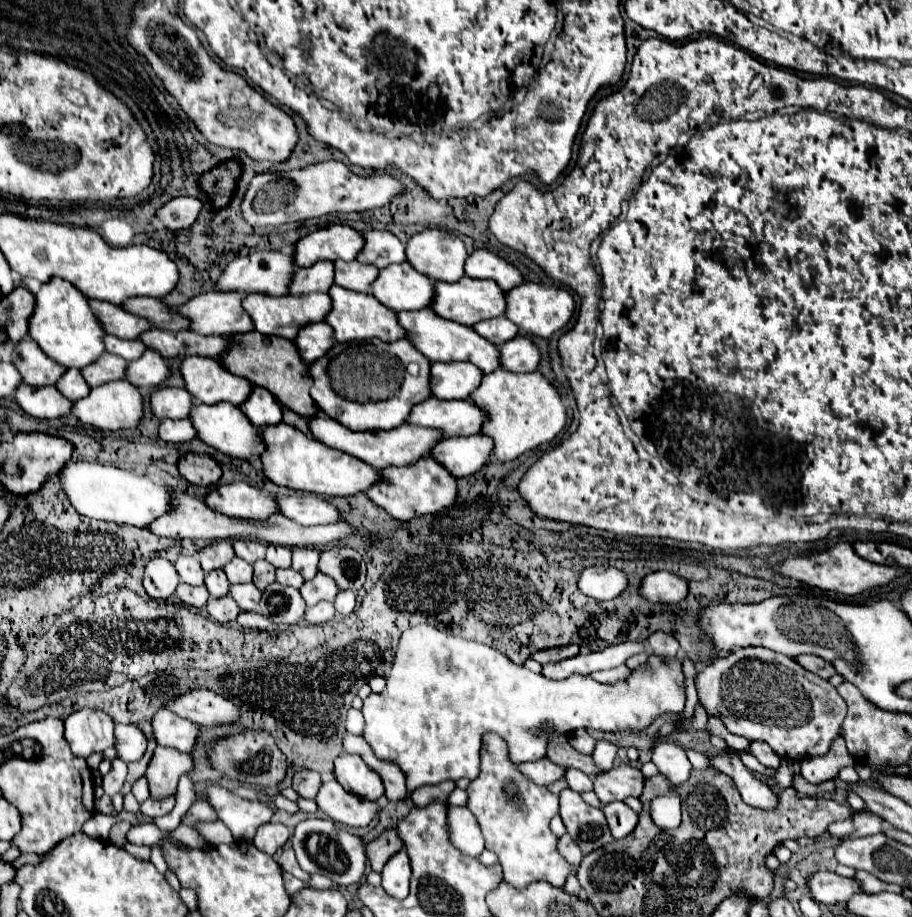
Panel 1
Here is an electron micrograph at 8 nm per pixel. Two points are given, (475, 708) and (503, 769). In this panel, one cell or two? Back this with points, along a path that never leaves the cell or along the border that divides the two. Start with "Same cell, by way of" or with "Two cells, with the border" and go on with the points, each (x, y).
Two cells, with the border (470, 780), (475, 780), (480, 773), (483, 737), (487, 733), (496, 733), (505, 740), (509, 759), (516, 764)

